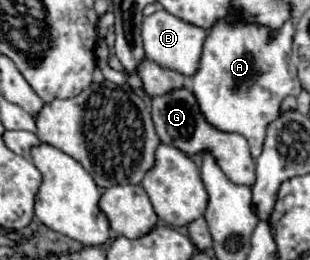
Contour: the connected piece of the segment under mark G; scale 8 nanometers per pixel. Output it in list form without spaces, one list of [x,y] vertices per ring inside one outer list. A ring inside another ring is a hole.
[[[180,88],[180,90],[174,90],[172,94],[152,98],[152,120],[154,120],[160,142],[174,146],[186,154],[200,154],[204,150],[210,150],[230,182],[244,184],[244,186],[254,184],[254,160],[250,156],[246,138],[240,134],[226,134],[212,128],[202,116],[198,102],[190,90]]]

